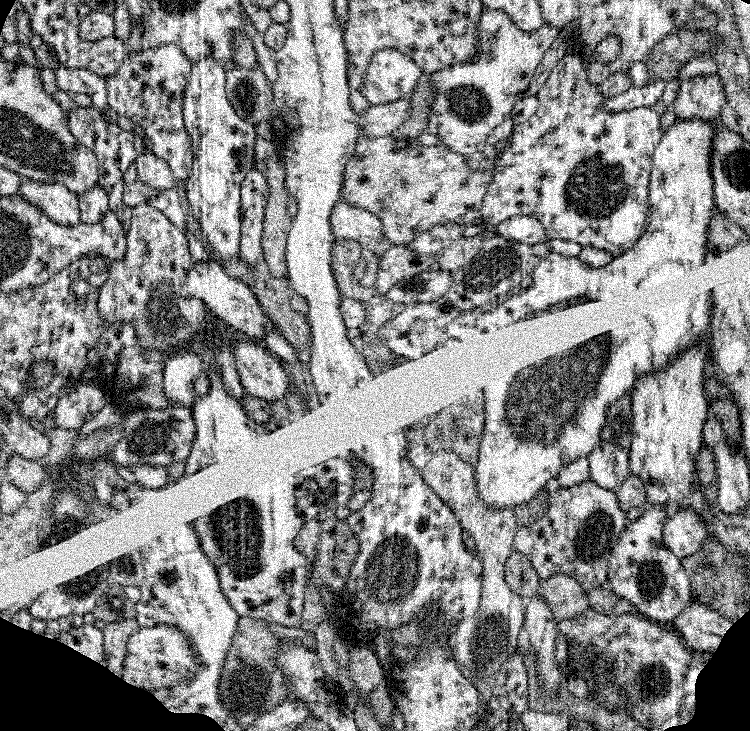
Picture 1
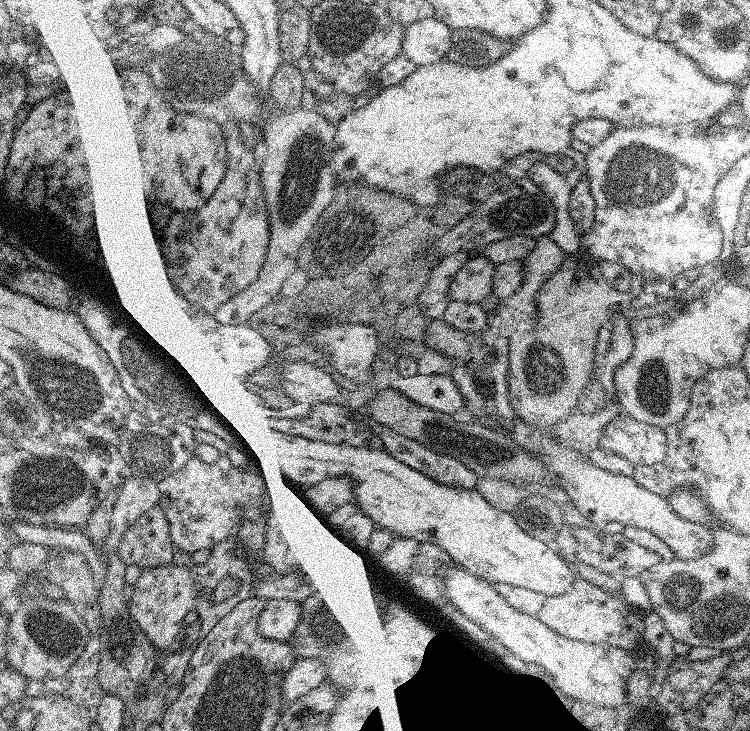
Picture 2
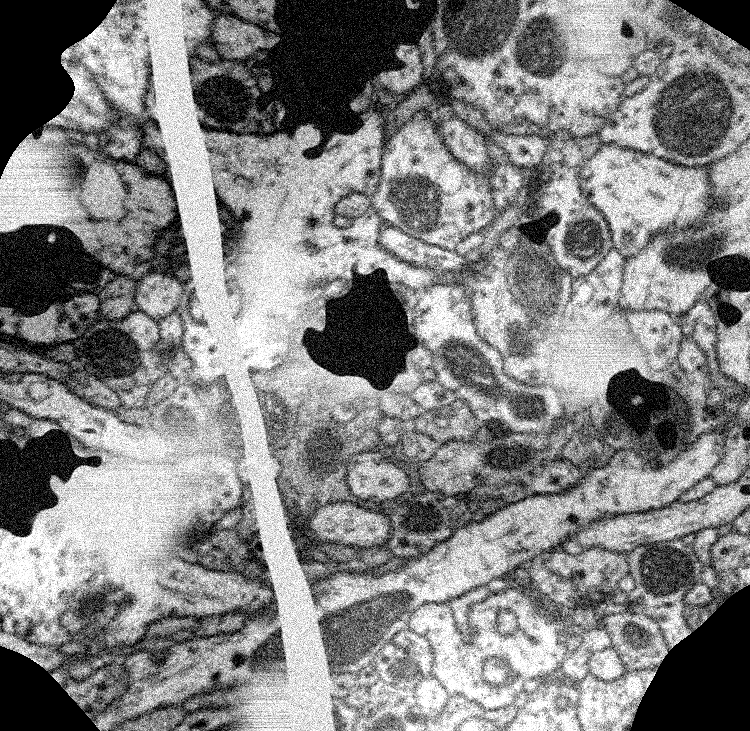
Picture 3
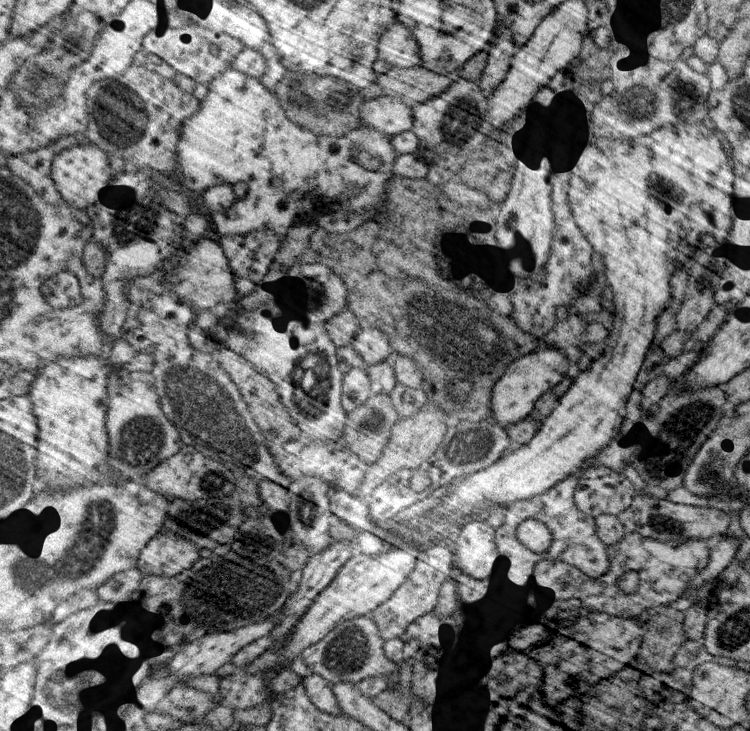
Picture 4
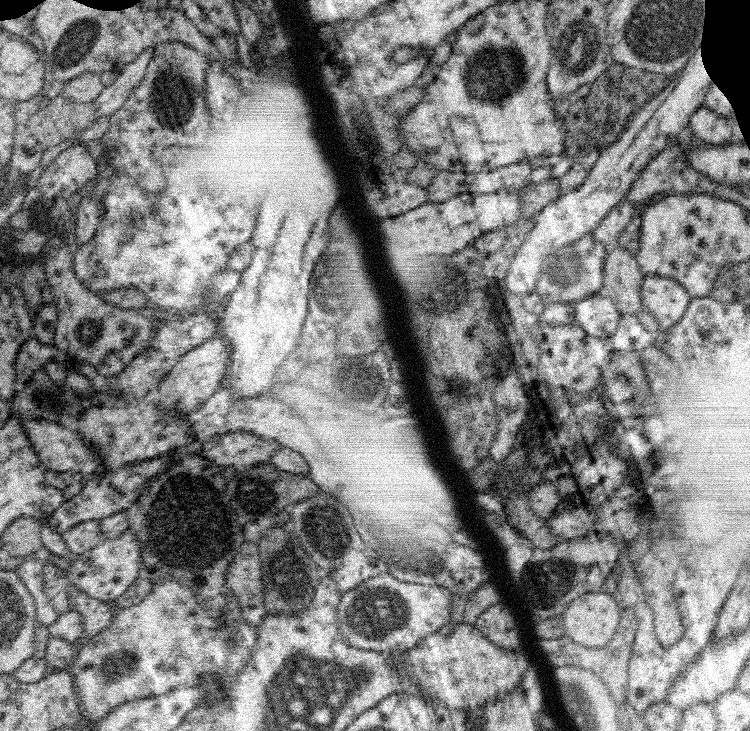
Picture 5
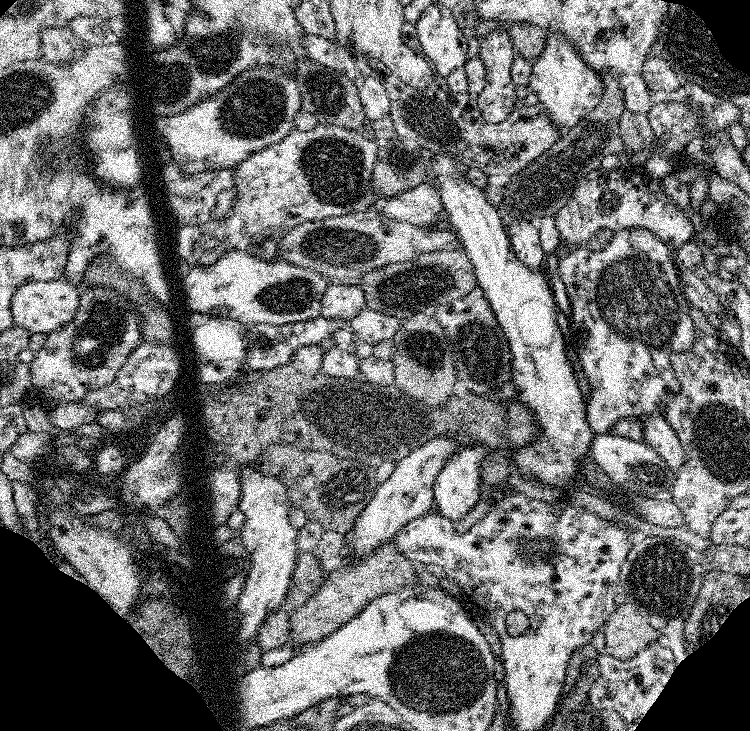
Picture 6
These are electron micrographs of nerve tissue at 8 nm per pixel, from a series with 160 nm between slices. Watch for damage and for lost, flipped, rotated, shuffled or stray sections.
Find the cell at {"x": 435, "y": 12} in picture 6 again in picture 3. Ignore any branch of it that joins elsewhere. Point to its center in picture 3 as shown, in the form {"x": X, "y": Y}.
{"x": 335, "y": 631}

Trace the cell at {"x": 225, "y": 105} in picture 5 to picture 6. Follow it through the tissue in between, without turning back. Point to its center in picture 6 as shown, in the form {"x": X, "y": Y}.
{"x": 661, "y": 435}

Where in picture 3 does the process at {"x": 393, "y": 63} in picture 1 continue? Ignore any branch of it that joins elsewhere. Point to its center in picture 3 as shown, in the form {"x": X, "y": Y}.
{"x": 592, "y": 301}

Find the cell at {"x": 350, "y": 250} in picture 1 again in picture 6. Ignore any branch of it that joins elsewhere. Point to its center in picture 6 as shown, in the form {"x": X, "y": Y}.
{"x": 440, "y": 278}

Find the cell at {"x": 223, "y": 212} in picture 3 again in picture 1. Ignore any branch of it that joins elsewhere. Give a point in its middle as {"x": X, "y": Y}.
{"x": 619, "y": 425}

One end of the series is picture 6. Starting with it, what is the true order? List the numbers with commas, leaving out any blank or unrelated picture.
6, 5, 4, 3, 2, 1

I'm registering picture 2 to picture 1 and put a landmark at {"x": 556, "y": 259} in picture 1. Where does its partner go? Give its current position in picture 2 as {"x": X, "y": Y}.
{"x": 563, "y": 166}

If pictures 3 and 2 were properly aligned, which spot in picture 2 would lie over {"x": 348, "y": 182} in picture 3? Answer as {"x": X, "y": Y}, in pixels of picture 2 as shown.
{"x": 612, "y": 117}

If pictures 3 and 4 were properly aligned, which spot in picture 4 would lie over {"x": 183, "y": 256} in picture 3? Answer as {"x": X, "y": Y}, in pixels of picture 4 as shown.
{"x": 326, "y": 114}

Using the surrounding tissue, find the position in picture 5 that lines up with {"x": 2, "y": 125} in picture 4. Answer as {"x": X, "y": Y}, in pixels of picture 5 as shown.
{"x": 643, "y": 689}

